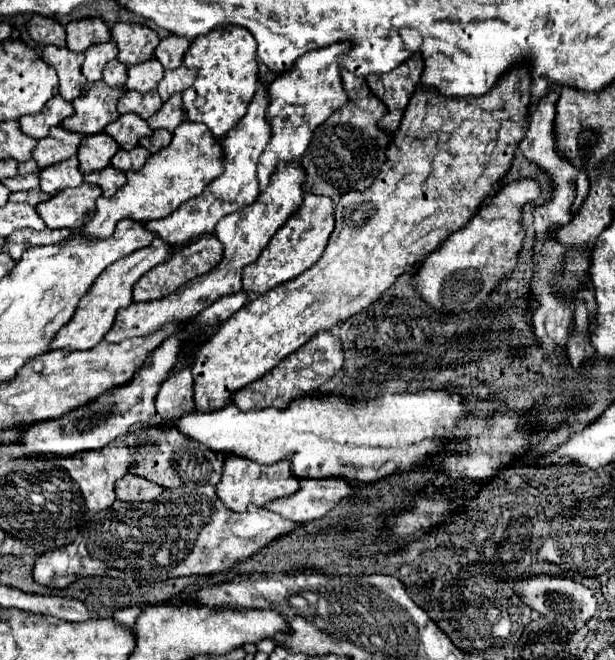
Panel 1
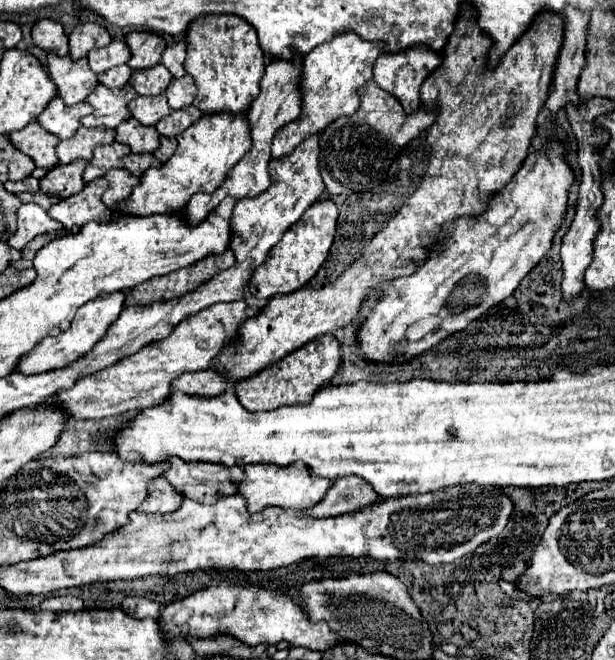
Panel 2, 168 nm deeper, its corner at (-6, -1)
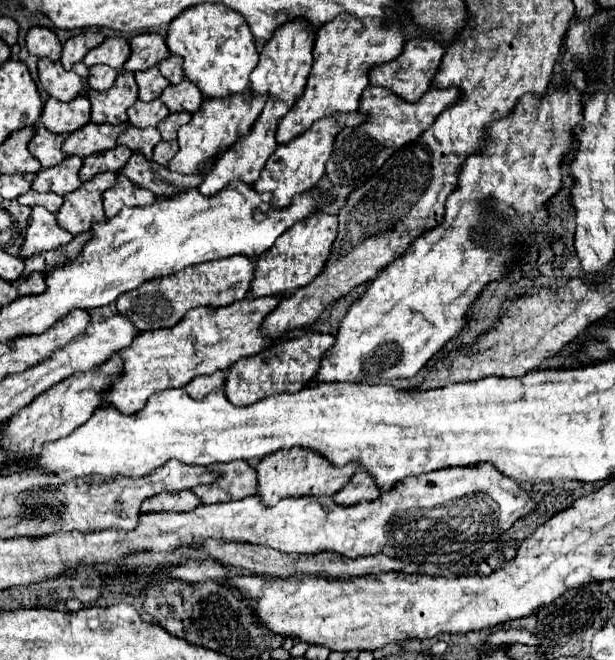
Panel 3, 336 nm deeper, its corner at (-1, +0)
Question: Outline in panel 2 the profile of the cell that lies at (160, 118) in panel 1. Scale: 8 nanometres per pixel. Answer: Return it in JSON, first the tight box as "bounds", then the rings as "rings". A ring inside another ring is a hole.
{"bounds":[156,105,202,137],"rings":[[[190,105],[190,107],[184,107],[180,111],[172,111],[168,117],[164,117],[162,121],[158,121],[156,129],[164,137],[176,137],[184,129],[188,129],[194,121],[198,121],[200,115],[202,115],[200,109],[196,109],[194,105]]]}

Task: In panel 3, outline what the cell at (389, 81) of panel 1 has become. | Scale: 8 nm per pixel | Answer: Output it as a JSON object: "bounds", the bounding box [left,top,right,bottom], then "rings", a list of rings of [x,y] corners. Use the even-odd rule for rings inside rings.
{"bounds":[369,36,445,102],"rings":[[[423,36],[421,38],[409,38],[403,46],[403,52],[385,64],[377,64],[371,68],[369,72],[369,80],[373,86],[383,86],[389,88],[391,92],[395,92],[399,98],[407,100],[407,102],[417,102],[431,86],[431,80],[439,68],[439,62],[445,54],[445,46],[437,40],[433,40],[431,36]]]}

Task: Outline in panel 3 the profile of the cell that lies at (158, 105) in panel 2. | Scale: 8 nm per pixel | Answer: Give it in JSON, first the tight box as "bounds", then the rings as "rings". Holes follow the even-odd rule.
{"bounds":[129,98,167,128],"rings":[[[155,98],[151,102],[141,102],[137,100],[131,108],[129,108],[129,122],[137,128],[149,128],[149,126],[157,126],[167,114],[167,106],[161,102],[161,98]]]}

